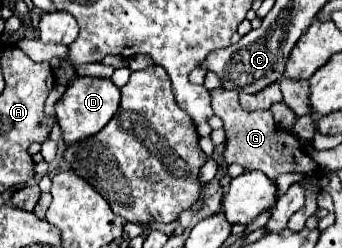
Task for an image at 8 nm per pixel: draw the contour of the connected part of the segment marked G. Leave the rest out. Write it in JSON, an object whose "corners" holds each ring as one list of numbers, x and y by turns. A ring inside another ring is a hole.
{"corners":[[222,87,208,91,210,93,210,105,214,109,214,115,218,115,224,121,224,131,226,131,226,147,224,147,224,161,226,165,238,163,242,165,246,171,262,171,268,179,276,181,278,175,282,173,298,173,302,175,302,179,298,181,304,189,306,189,306,205,304,209,296,211,294,217,290,217,288,229,292,231,300,231,306,225,306,219,310,215,316,213,318,203,316,203,316,193,308,191,308,183,314,181,320,187,320,179,322,179,322,169,318,163,314,163,300,147,300,143,296,141,296,137,284,129,280,129,274,121,272,111,244,111,242,107,238,107,238,95,234,95,234,91,226,91]]}

